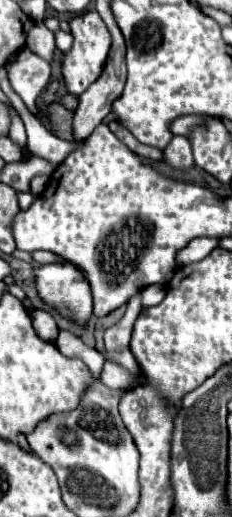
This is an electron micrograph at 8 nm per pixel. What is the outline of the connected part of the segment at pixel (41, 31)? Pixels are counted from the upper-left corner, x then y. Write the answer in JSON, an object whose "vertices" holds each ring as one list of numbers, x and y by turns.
{"vertices":[[35,23,33,29,27,35,27,49,31,49,33,53,37,53,39,57,43,57,43,59,47,59,51,63,53,53,57,49,55,35,43,23]]}

